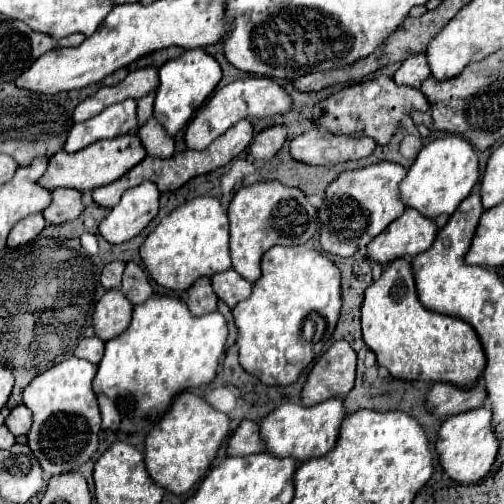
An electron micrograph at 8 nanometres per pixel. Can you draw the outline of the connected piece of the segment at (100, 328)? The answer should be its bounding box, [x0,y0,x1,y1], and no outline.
[93,289,133,341]

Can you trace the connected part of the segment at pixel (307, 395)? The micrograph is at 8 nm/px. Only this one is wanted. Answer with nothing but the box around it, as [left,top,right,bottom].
[301,341,355,407]

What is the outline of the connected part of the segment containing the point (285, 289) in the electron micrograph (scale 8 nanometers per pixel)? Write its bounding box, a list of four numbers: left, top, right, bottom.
[233,245,341,385]

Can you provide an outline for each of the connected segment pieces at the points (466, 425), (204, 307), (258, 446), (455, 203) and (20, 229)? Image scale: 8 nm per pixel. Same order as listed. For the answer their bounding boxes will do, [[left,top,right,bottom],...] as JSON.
[[437,407,499,483],[187,277,217,315],[229,421,265,455],[401,135,479,217],[7,213,45,247]]

